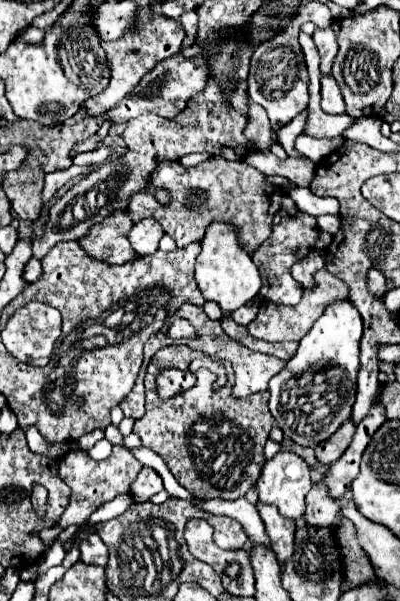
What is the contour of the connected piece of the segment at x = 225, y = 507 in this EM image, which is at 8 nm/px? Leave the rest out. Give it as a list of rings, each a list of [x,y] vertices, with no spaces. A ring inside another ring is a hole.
[[[240,497],[236,501],[224,501],[224,499],[200,499],[200,501],[194,501],[194,507],[202,509],[202,511],[208,511],[208,513],[214,513],[214,515],[228,515],[232,519],[236,519],[248,539],[252,543],[260,543],[260,545],[270,545],[266,533],[264,533],[264,523],[258,515],[258,509],[256,505],[252,505],[246,497]]]

